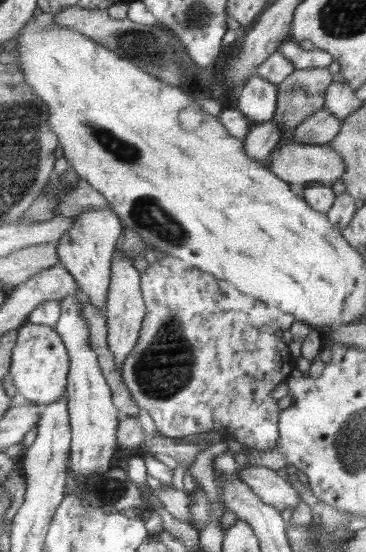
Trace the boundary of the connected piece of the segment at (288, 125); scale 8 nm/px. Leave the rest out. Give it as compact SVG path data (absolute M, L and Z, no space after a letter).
M308 68L294 70L294 73L288 79L278 85L278 110L274 120L278 122L278 126L282 126L285 136L282 136L281 142L276 148L293 141L295 129L314 115L316 111L323 108L324 94L331 82L332 76L327 68Z

